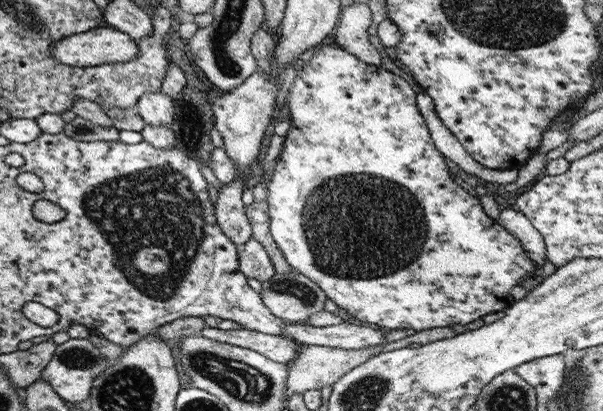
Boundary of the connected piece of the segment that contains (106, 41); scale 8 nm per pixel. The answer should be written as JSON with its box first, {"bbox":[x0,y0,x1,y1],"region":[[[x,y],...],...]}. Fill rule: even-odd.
{"bbox":[51,26,140,67],"region":[[[100,26],[62,39],[51,46],[52,57],[69,66],[92,67],[104,63],[128,63],[140,52],[138,41],[112,26]]]}

